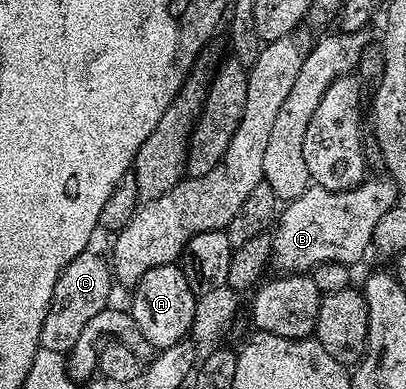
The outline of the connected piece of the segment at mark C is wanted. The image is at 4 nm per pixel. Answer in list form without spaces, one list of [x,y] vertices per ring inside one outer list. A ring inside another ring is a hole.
[[[95,249],[78,253],[78,257],[74,257],[66,269],[62,269],[54,285],[54,297],[50,297],[46,321],[42,321],[40,330],[41,348],[59,355],[74,349],[74,341],[78,341],[83,327],[98,313],[102,313],[104,307],[109,306],[112,287],[114,276],[109,260],[105,256],[103,259]]]

